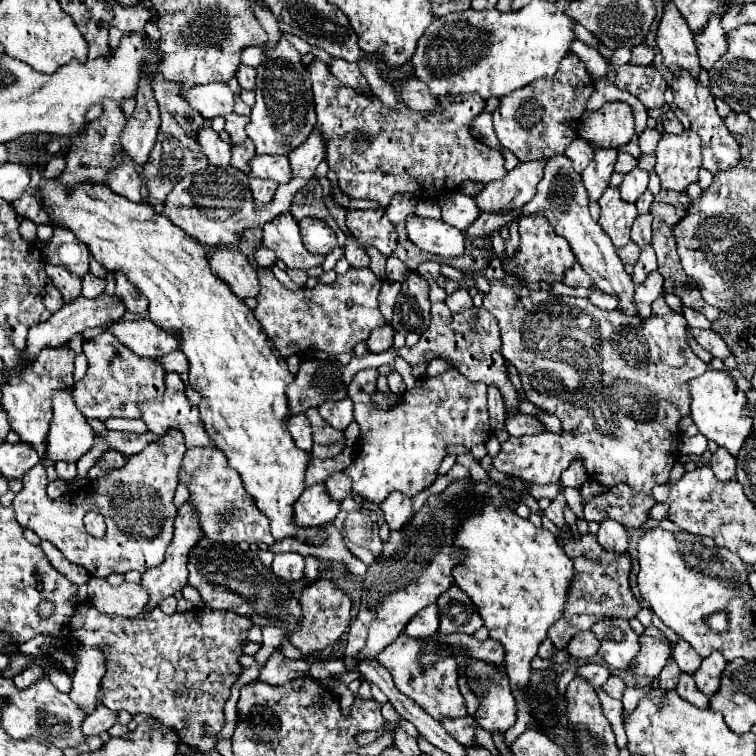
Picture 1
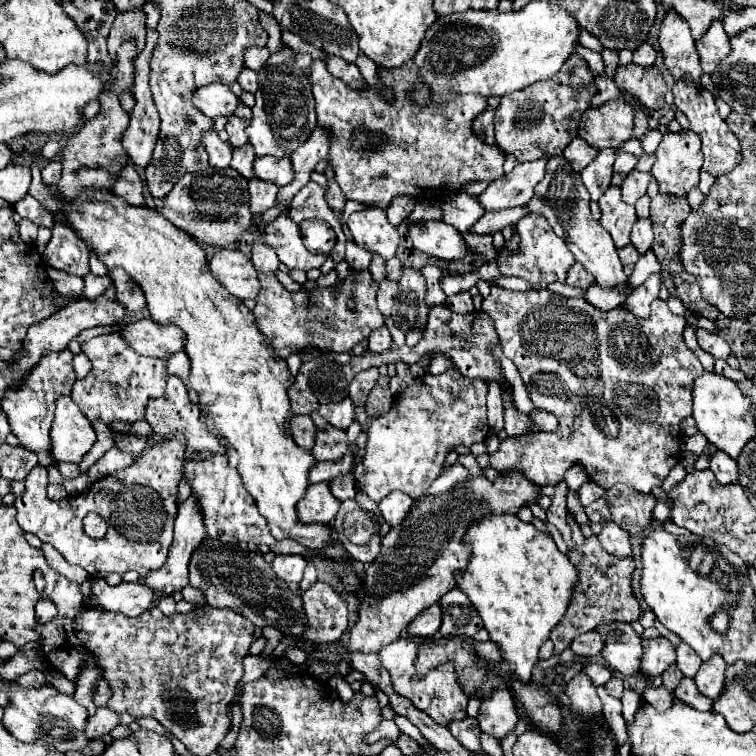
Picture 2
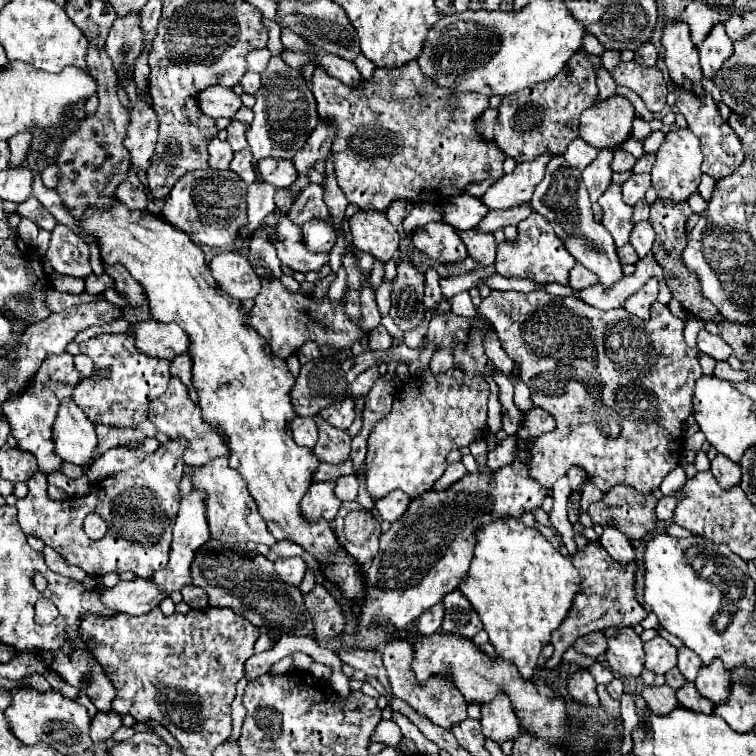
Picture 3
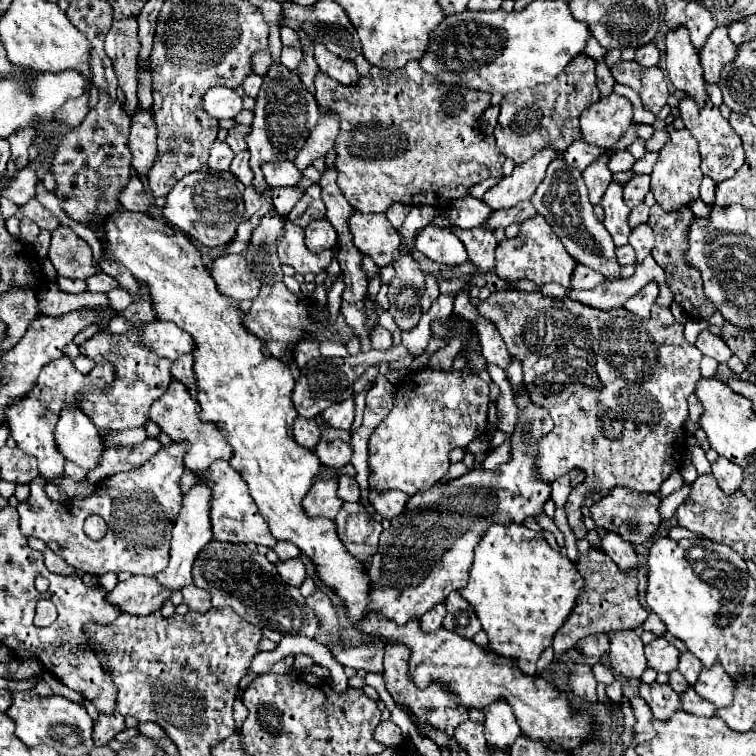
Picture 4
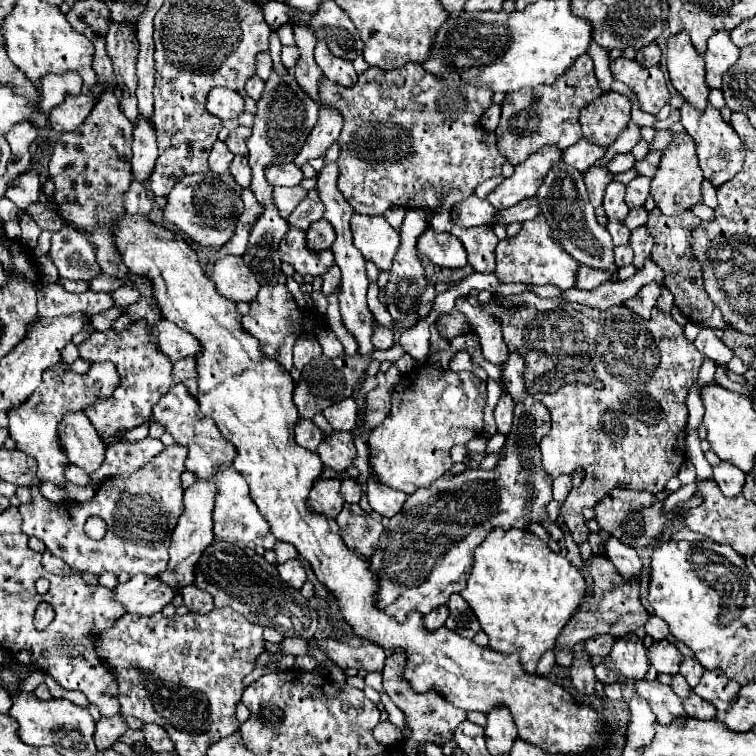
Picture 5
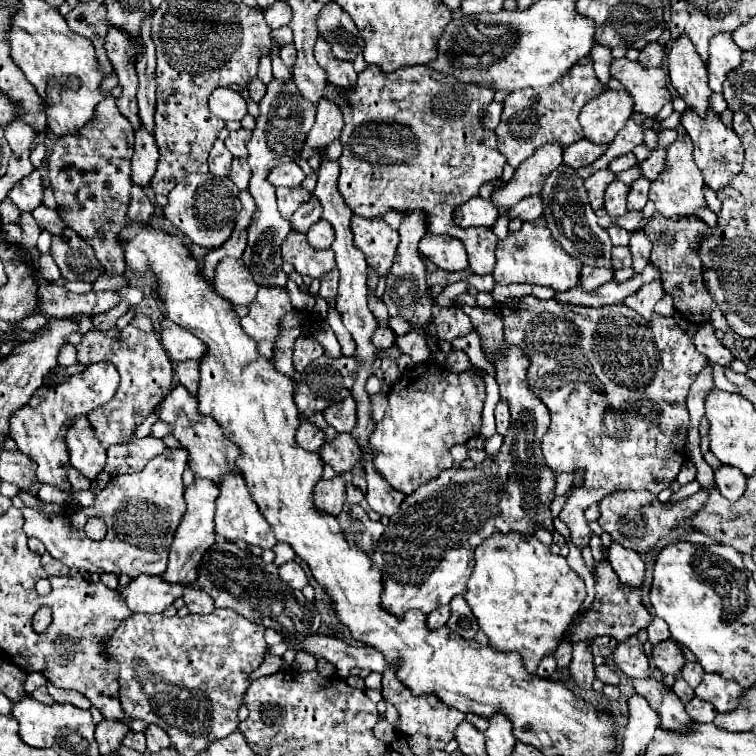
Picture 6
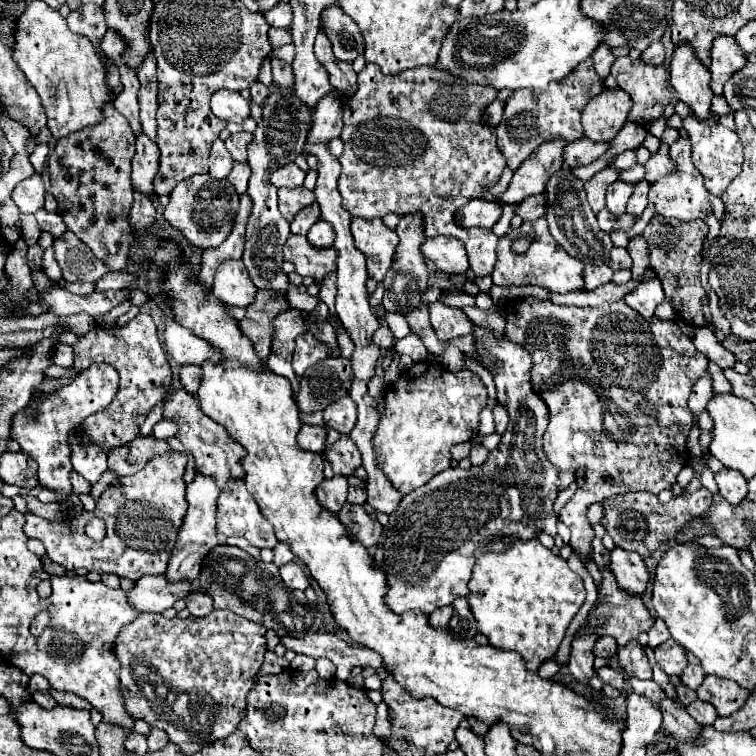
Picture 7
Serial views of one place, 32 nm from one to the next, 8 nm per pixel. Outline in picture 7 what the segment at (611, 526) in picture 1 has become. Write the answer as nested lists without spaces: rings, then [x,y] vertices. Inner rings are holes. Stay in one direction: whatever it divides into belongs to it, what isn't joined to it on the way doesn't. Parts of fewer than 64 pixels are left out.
[[[616,546],[610,552],[610,568],[616,574],[618,586],[628,594],[644,594],[648,584],[648,570],[640,554]]]

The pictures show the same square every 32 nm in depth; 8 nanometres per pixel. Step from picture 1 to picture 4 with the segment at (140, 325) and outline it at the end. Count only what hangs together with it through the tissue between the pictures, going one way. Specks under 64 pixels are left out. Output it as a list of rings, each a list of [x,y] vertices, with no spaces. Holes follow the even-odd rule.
[[[160,320],[146,322],[140,326],[140,346],[172,362],[178,356],[194,350],[194,342],[188,332],[178,328],[174,322],[160,322]]]

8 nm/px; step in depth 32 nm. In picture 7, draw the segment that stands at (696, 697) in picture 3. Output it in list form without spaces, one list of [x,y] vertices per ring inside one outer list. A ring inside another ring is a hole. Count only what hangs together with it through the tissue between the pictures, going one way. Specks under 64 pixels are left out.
[[[694,700],[692,704],[688,704],[686,712],[688,712],[696,722],[700,722],[700,726],[712,724],[712,722],[716,720],[716,716],[718,716],[718,714],[716,714],[716,708],[712,708],[712,704],[702,702],[702,700]]]

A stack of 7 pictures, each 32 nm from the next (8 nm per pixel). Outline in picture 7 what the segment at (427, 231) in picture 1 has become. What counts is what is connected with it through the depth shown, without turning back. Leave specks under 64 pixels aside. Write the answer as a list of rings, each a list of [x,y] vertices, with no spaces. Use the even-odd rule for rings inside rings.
[[[452,236],[426,238],[422,244],[426,260],[432,260],[440,270],[448,274],[462,274],[468,270],[468,256],[464,244]]]

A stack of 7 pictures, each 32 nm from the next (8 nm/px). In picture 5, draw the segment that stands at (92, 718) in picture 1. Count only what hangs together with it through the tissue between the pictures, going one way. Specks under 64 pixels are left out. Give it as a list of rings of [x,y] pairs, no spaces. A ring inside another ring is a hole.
[[[102,716],[102,718],[96,722],[94,742],[96,742],[96,746],[98,746],[100,750],[110,748],[110,746],[118,740],[118,736],[122,736],[126,730],[128,730],[128,726],[126,726],[124,716],[112,716],[112,718]]]

